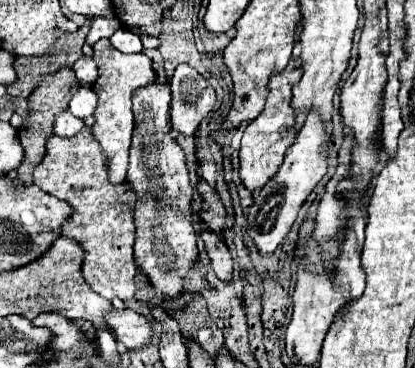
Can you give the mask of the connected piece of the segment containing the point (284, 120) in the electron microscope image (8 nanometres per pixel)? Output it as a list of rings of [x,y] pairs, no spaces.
[[[301,67],[295,69],[283,69],[281,73],[273,75],[269,81],[269,97],[265,103],[265,109],[259,113],[259,117],[255,121],[249,123],[249,127],[243,133],[241,139],[241,151],[239,151],[239,159],[241,159],[241,181],[249,191],[261,189],[263,183],[267,183],[267,179],[271,179],[271,175],[275,175],[275,171],[281,167],[285,151],[293,145],[295,137],[297,137],[297,127],[295,127],[295,117],[297,111],[291,107],[291,89],[293,85],[299,83],[301,79]]]

